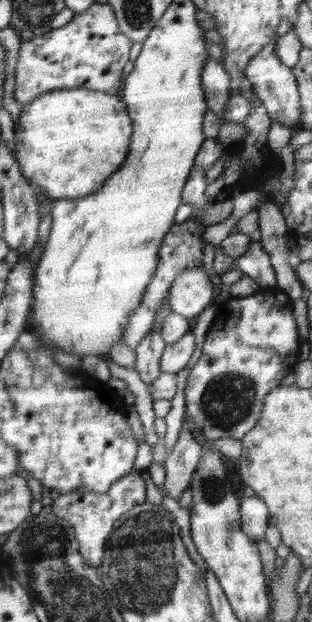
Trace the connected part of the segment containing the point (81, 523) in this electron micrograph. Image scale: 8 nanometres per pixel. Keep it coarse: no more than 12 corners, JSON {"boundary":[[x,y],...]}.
{"boundary":[[132,469],[106,492],[76,489],[49,504],[97,567],[115,521],[146,501]]}

